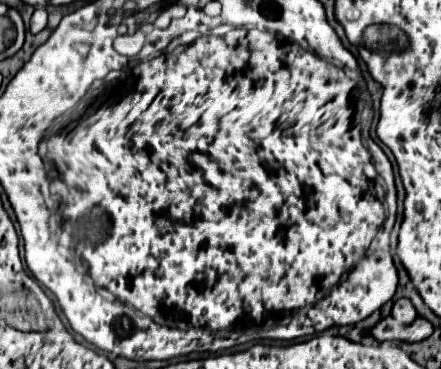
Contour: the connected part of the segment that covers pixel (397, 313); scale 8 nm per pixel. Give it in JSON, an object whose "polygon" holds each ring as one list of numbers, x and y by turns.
{"polygon":[[399,298,395,304,393,304,393,310,391,310,391,316,395,320,399,320,401,324,411,324,415,318,417,318,417,312,411,304,409,298]]}

